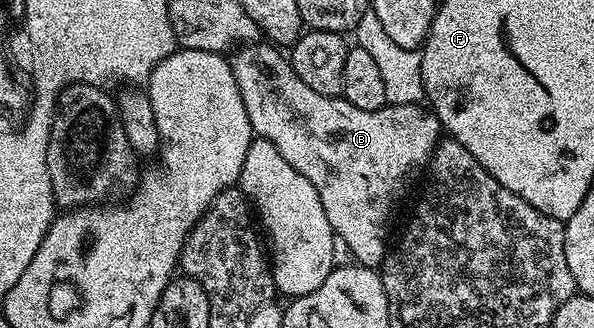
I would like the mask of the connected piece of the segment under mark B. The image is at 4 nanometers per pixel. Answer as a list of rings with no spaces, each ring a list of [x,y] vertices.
[[[269,42],[244,44],[235,52],[238,53],[232,56],[232,67],[236,86],[240,86],[240,98],[244,98],[244,110],[248,110],[255,137],[272,142],[280,155],[316,186],[335,236],[348,242],[348,250],[361,267],[377,269],[386,259],[386,223],[394,212],[394,203],[405,190],[406,179],[429,165],[430,155],[439,142],[437,116],[422,104],[387,104],[380,110],[360,110],[360,106],[352,106],[341,96],[316,94],[312,86],[300,82],[289,59]]]

